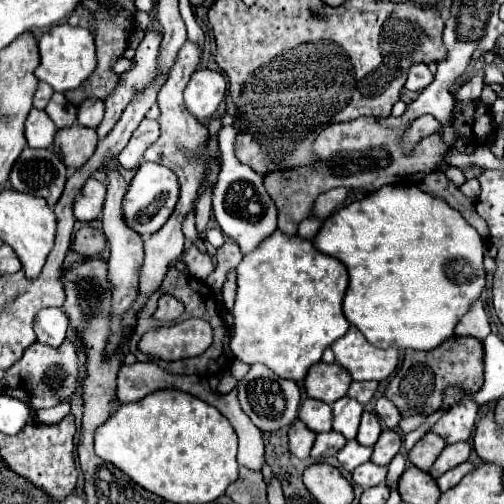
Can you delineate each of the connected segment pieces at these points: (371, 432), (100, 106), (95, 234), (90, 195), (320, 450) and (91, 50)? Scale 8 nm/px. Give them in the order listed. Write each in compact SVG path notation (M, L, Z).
M364 412L356 440L362 446L374 446L376 440L378 440L378 436L380 436L380 432L382 432L382 426L380 426L378 416L372 414L372 412Z
M86 100L78 108L78 124L86 128L96 128L104 118L104 102L102 100Z
M84 226L76 234L72 250L78 254L84 254L84 256L96 256L104 250L104 246L106 246L106 238L104 238L102 230L94 230L90 226Z
M90 178L80 196L74 202L74 216L80 222L92 222L100 216L102 206L104 206L104 198L106 198L106 186L94 178Z
M334 430L330 432L324 432L324 434L318 434L316 436L316 442L312 446L312 458L320 460L320 458L326 458L326 456L334 456L342 446L346 444L346 438Z
M58 24L54 28L50 28L48 32L42 34L42 38L38 40L38 52L40 52L40 63L34 74L39 81L46 82L54 88L54 92L68 92L68 90L76 90L78 86L82 86L82 82L86 82L86 78L94 72L96 66L96 46L94 46L94 36L90 30L76 26L72 28L70 24Z

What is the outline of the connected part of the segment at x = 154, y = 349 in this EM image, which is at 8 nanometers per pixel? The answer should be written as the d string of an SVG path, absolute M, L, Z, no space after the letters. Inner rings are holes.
M190 318L174 326L160 326L146 332L138 348L158 360L182 360L186 356L198 356L212 344L212 326L206 320Z

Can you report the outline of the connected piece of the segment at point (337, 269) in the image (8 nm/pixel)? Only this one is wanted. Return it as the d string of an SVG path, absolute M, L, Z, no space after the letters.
M282 230L262 240L256 250L246 254L238 264L238 294L234 304L234 330L230 348L234 356L246 364L266 364L280 378L302 382L308 368L320 362L322 352L340 336L346 334L350 322L342 312L344 292L348 288L346 266L314 248L312 240L304 240L298 234L288 236Z

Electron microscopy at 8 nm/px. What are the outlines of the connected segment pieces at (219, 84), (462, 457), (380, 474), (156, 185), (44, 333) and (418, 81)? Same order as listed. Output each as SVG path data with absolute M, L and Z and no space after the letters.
M196 70L184 90L184 104L194 118L206 122L214 116L226 94L226 78L214 70Z
M468 442L448 444L448 446L440 452L440 456L436 458L436 462L432 464L430 476L432 476L434 480L440 478L444 472L448 472L448 470L452 470L454 466L466 462L468 456L470 456L470 444L468 444Z
M364 462L362 466L358 466L354 472L352 472L352 478L358 486L362 488L372 488L372 486L378 486L378 484L384 484L386 480L386 468L384 466L376 466L374 462Z
M152 162L140 164L140 168L126 192L126 198L124 198L126 222L138 234L152 234L152 232L160 230L164 226L164 222L170 218L170 214L178 202L178 192L180 192L178 178L170 168L166 168L162 164L152 164Z
M62 308L40 310L34 318L34 330L36 330L38 342L50 344L50 346L60 346L66 338L68 316L62 312Z
M414 64L414 66L410 68L410 72L408 72L406 88L408 88L408 90L418 92L418 90L426 88L432 80L434 80L434 74L428 70L428 66L426 66L426 64Z

